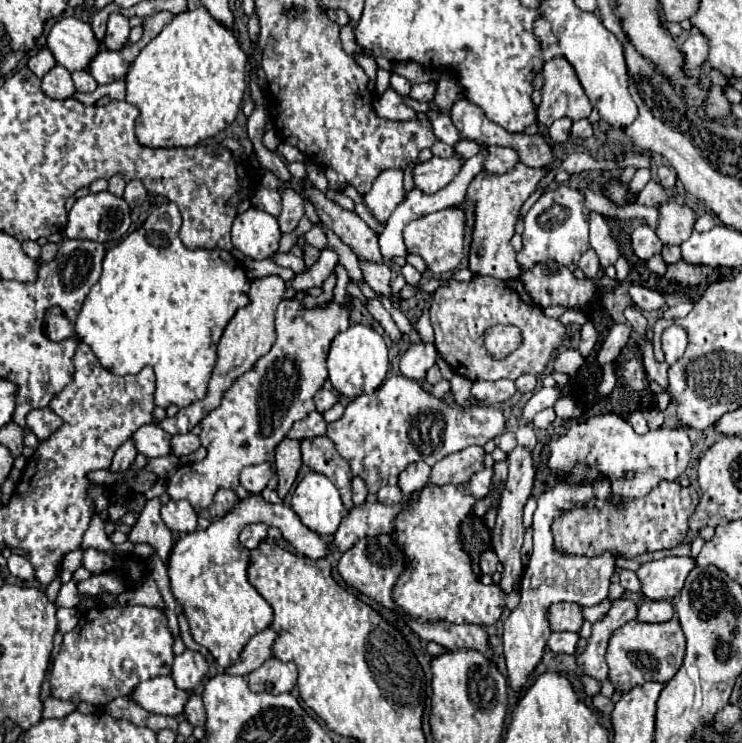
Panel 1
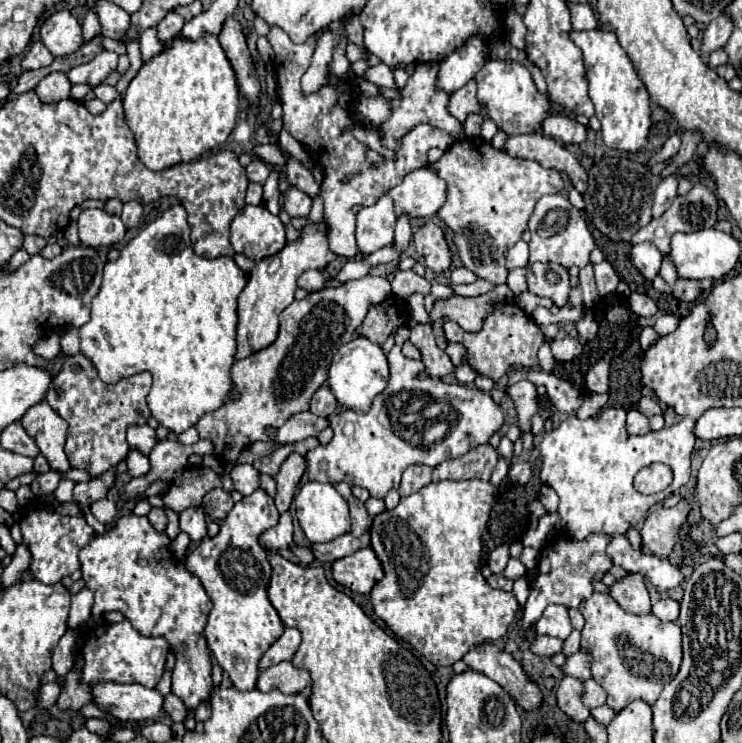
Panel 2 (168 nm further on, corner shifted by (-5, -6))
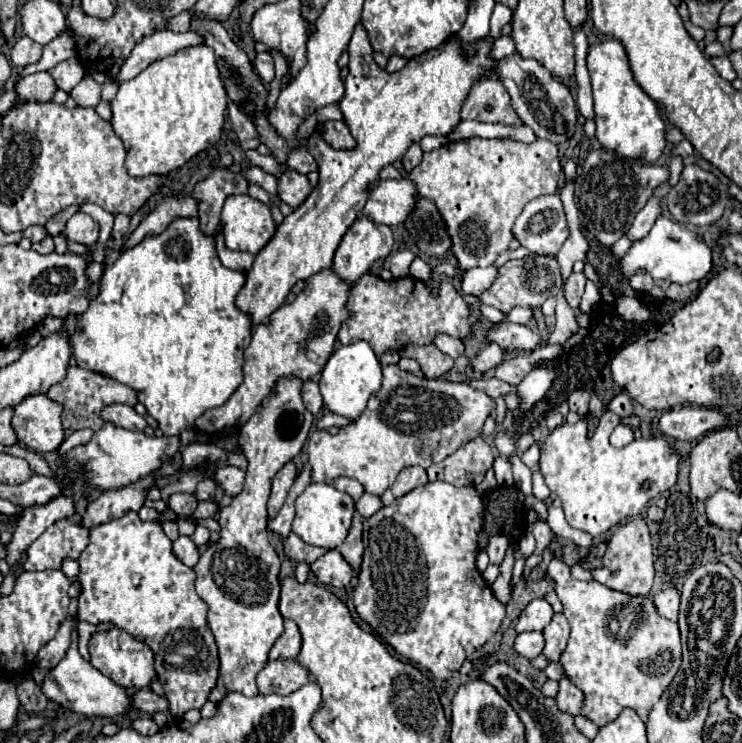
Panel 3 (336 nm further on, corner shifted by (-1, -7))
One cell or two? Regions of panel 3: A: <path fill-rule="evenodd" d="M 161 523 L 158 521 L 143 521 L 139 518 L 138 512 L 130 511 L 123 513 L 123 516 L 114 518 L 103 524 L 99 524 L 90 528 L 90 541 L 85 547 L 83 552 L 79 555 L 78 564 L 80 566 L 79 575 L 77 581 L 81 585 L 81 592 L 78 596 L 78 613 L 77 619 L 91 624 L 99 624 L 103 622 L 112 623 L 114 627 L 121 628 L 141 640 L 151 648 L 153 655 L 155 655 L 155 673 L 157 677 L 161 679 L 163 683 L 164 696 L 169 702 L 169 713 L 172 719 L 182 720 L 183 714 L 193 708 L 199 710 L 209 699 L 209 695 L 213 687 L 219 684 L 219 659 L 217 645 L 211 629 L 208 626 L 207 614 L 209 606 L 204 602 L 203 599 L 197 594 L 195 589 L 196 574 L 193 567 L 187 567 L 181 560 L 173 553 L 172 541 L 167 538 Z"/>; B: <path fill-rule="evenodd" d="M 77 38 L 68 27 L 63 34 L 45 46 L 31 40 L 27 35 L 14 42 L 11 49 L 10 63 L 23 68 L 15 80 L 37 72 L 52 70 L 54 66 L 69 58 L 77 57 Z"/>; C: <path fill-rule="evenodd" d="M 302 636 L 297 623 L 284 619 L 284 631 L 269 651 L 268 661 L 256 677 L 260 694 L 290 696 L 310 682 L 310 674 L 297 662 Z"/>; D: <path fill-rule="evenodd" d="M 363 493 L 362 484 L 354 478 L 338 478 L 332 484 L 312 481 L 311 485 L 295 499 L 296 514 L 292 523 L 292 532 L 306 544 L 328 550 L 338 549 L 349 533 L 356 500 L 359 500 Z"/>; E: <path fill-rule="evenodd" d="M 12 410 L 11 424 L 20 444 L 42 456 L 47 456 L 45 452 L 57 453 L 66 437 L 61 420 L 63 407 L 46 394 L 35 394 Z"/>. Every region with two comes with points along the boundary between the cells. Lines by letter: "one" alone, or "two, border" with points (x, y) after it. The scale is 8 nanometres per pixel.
A: one
B: two, border (43, 46), (40, 58), (35, 63), (22, 67)
C: two, border (295, 659), (277, 658), (268, 661)
D: two, border (332, 482), (340, 491), (346, 492), (355, 501)
E: one

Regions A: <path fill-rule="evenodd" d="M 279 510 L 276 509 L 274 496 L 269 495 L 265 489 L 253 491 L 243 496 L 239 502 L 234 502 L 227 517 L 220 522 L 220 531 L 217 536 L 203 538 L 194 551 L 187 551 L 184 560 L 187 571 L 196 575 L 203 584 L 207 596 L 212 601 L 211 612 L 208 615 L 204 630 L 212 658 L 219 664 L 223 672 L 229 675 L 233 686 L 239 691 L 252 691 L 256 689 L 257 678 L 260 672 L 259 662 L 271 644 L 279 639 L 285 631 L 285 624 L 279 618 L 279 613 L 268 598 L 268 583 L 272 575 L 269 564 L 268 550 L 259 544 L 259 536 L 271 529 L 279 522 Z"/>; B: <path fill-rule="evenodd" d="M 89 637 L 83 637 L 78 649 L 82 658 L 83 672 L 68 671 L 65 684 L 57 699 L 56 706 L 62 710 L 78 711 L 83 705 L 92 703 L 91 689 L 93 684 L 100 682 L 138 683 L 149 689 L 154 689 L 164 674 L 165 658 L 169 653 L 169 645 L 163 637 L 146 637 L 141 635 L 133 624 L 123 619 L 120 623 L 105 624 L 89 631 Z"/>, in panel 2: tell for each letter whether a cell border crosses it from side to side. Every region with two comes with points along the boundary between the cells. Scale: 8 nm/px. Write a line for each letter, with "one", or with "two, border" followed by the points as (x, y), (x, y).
A: one
B: one

